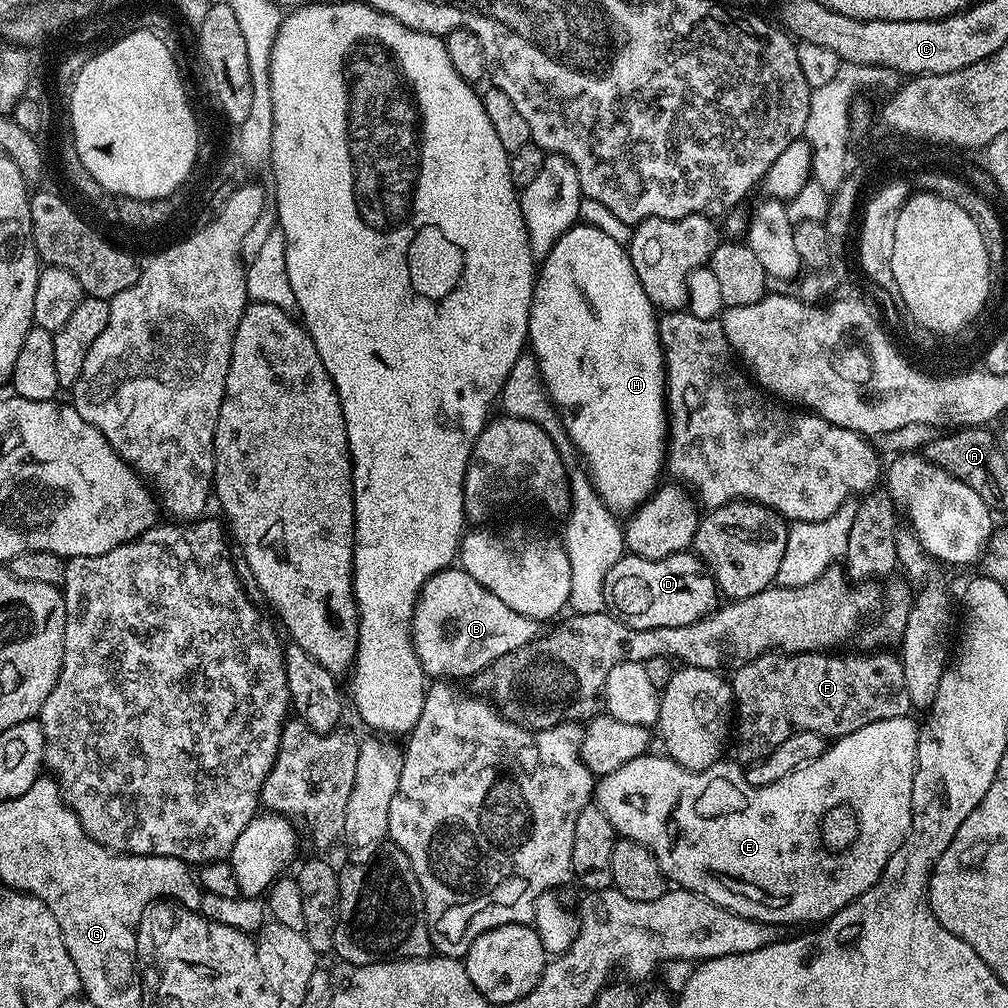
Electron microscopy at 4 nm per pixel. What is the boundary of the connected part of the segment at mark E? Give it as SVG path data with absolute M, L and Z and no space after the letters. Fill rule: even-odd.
M907 715L902 718L886 718L882 722L870 722L870 726L862 726L850 734L833 739L815 760L801 764L799 768L786 774L786 778L761 788L750 786L750 782L746 782L744 777L745 769L736 764L719 762L700 772L691 772L667 755L645 754L634 758L634 762L626 762L626 766L618 766L618 770L599 777L594 784L594 804L602 810L602 814L606 814L606 818L610 818L623 839L645 844L655 854L658 866L662 866L665 877L675 887L697 892L699 896L706 897L734 914L761 920L764 924L785 926L784 924L796 924L801 920L804 926L808 926L813 922L823 922L880 881L886 862L890 862L890 858L900 849L906 834L912 829L912 787L920 741L920 728L912 719L911 715Z

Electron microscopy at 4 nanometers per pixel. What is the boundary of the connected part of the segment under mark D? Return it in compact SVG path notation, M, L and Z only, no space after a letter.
M692 550L670 554L661 560L626 554L616 563L614 570L606 574L606 592L610 597L611 611L632 628L686 626L690 622L698 622L704 616L709 616L718 607L716 580L705 568L704 561Z

